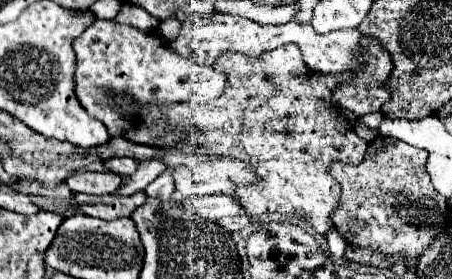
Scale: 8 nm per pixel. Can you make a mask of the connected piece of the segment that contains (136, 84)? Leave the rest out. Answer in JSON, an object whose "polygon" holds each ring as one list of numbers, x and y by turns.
{"polygon":[[95,20,73,42,77,56,75,68,75,94,89,116,101,120,111,136,135,130,135,114,115,112,115,106,125,104,155,104,165,108,177,102,207,104,219,98,227,88,227,74,217,72,213,66,199,66,177,54,171,44,155,30,139,30,129,24,111,20]]}

